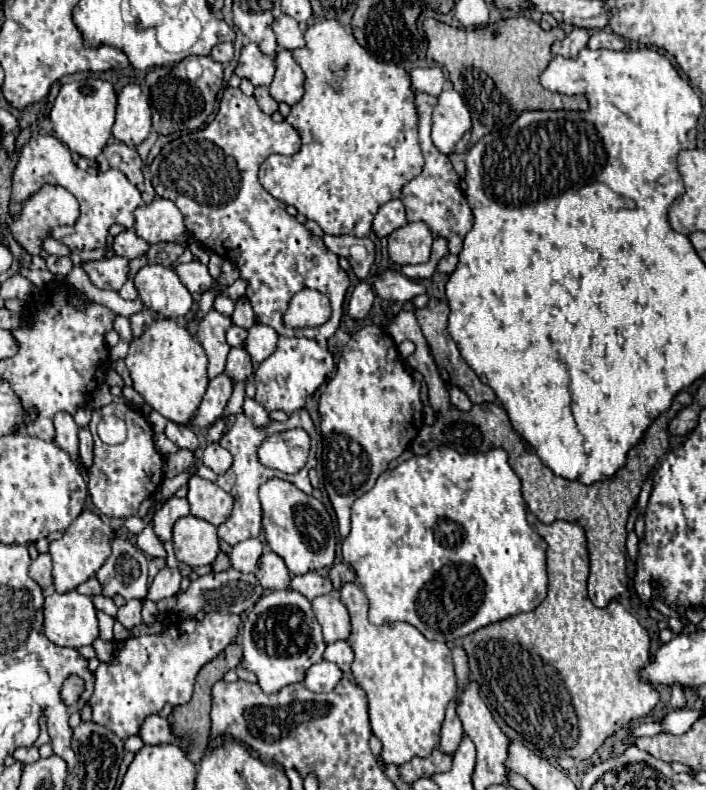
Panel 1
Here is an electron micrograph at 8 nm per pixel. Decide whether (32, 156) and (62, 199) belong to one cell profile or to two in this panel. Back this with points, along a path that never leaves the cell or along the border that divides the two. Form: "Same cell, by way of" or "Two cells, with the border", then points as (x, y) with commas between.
Two cells, with the border (9, 220), (18, 219), (21, 216), (24, 204), (46, 184), (61, 186), (68, 190), (78, 201), (79, 216), (75, 224), (52, 228), (49, 237)

